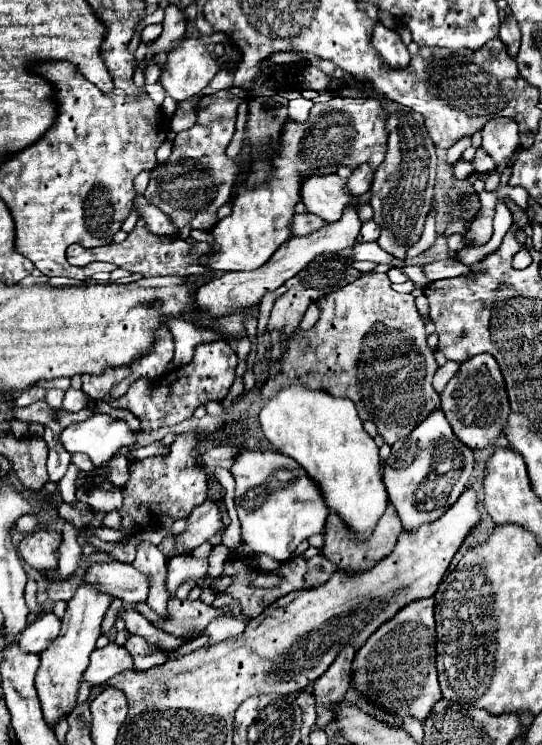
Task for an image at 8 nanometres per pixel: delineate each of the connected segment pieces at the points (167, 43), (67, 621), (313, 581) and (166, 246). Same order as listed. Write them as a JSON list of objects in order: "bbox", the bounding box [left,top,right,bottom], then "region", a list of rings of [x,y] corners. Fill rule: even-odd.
[{"bbox":[152,4,186,53],"region":[[[173,4],[165,8],[164,21],[162,21],[164,31],[162,31],[162,35],[158,39],[152,41],[154,53],[168,51],[168,49],[172,49],[176,43],[180,43],[184,39],[186,15],[184,15],[184,11],[174,11],[174,9],[180,8]]]},{"bbox":[36,581,112,725],"region":[[[82,581],[74,597],[68,601],[66,615],[62,617],[60,635],[54,643],[40,653],[40,667],[36,673],[36,691],[42,703],[44,719],[48,725],[54,725],[62,715],[68,715],[76,703],[76,693],[80,687],[80,677],[88,667],[88,657],[94,651],[96,639],[100,637],[100,623],[104,613],[112,603],[112,595],[104,595],[98,589],[98,583]]]},{"bbox":[304,555,338,587],"region":[[[314,555],[312,559],[306,561],[308,563],[308,571],[304,575],[304,581],[310,585],[310,587],[316,587],[316,585],[322,585],[324,581],[330,579],[330,575],[338,569],[330,559],[326,559],[324,555]]]},{"bbox":[68,219,212,277],"region":[[[140,219],[136,223],[134,231],[122,243],[110,243],[110,245],[98,247],[98,249],[84,249],[80,245],[70,245],[68,261],[72,265],[80,265],[80,267],[84,267],[92,261],[106,261],[106,263],[114,263],[116,267],[120,267],[124,271],[140,273],[142,277],[158,277],[158,275],[210,277],[212,271],[198,265],[198,257],[206,255],[208,251],[210,251],[208,243],[194,243],[191,245],[184,239],[176,237],[176,235],[152,235],[152,233],[148,233],[148,229],[144,227],[144,221]],[[172,243],[177,243],[177,245],[172,245]]]}]

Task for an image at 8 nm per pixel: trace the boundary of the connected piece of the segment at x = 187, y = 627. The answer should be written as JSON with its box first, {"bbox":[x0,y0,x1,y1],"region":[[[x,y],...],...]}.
{"bbox":[136,597,222,637],"region":[[[176,597],[168,601],[168,619],[160,619],[160,615],[156,615],[152,607],[148,607],[148,603],[136,603],[136,611],[140,611],[152,625],[176,637],[188,637],[192,633],[202,635],[210,619],[222,615],[220,609],[204,605],[202,601],[190,601],[190,599],[180,601]]]}

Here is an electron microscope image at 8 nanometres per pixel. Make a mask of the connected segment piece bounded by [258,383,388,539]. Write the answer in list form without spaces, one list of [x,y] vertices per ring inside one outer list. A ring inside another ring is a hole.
[[[288,385],[282,387],[274,397],[270,397],[266,401],[266,405],[262,407],[260,415],[260,425],[262,425],[262,433],[264,437],[284,455],[296,459],[306,473],[316,479],[316,483],[322,489],[324,501],[328,505],[328,509],[336,511],[344,523],[356,531],[356,535],[360,539],[366,539],[376,521],[382,517],[386,505],[388,505],[388,493],[386,487],[380,479],[380,455],[378,455],[378,447],[374,443],[374,439],[364,431],[362,427],[362,419],[358,417],[356,405],[352,403],[352,399],[344,399],[344,397],[334,397],[324,389],[308,389],[308,385]]]

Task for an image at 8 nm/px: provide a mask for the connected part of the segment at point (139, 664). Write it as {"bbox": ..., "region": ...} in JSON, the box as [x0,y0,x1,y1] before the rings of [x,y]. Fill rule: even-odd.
{"bbox":[124,635,168,669],"region":[[[128,635],[126,643],[124,643],[124,649],[130,651],[130,655],[134,659],[134,669],[150,669],[154,665],[166,663],[166,659],[168,659],[168,655],[164,655],[156,647],[150,647],[138,635]]]}

